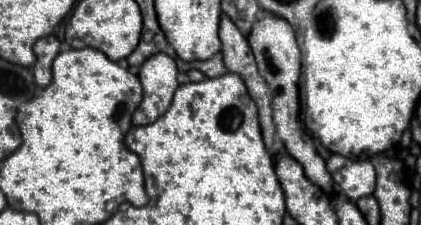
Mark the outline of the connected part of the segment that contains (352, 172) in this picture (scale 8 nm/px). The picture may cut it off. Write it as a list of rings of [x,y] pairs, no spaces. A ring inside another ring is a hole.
[[[331,155],[327,159],[327,171],[331,173],[337,189],[351,201],[375,191],[375,167],[369,159],[353,161],[343,155]]]

